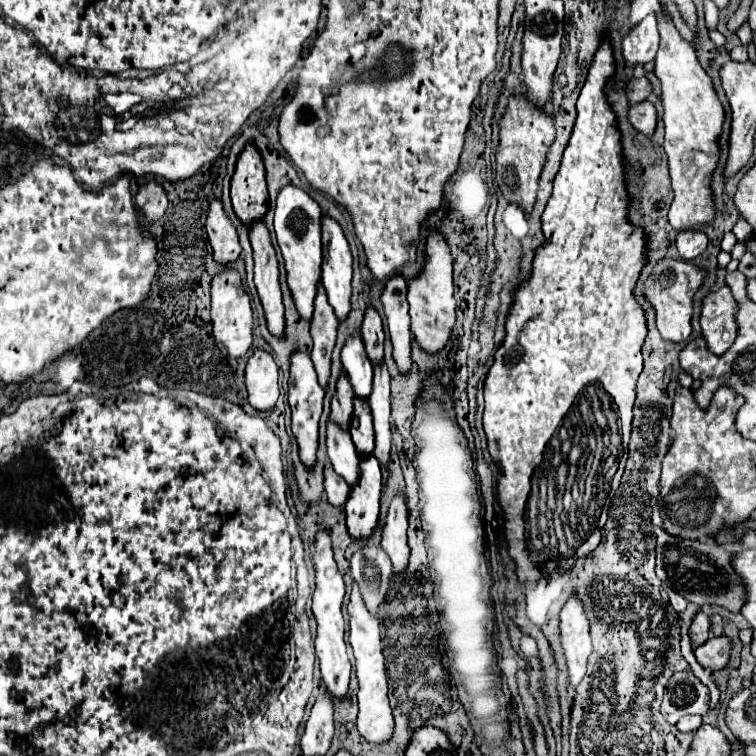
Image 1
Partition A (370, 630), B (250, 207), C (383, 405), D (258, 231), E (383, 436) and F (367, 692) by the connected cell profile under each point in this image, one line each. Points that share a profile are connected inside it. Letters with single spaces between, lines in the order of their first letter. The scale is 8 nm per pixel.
A F
B
C E
D

